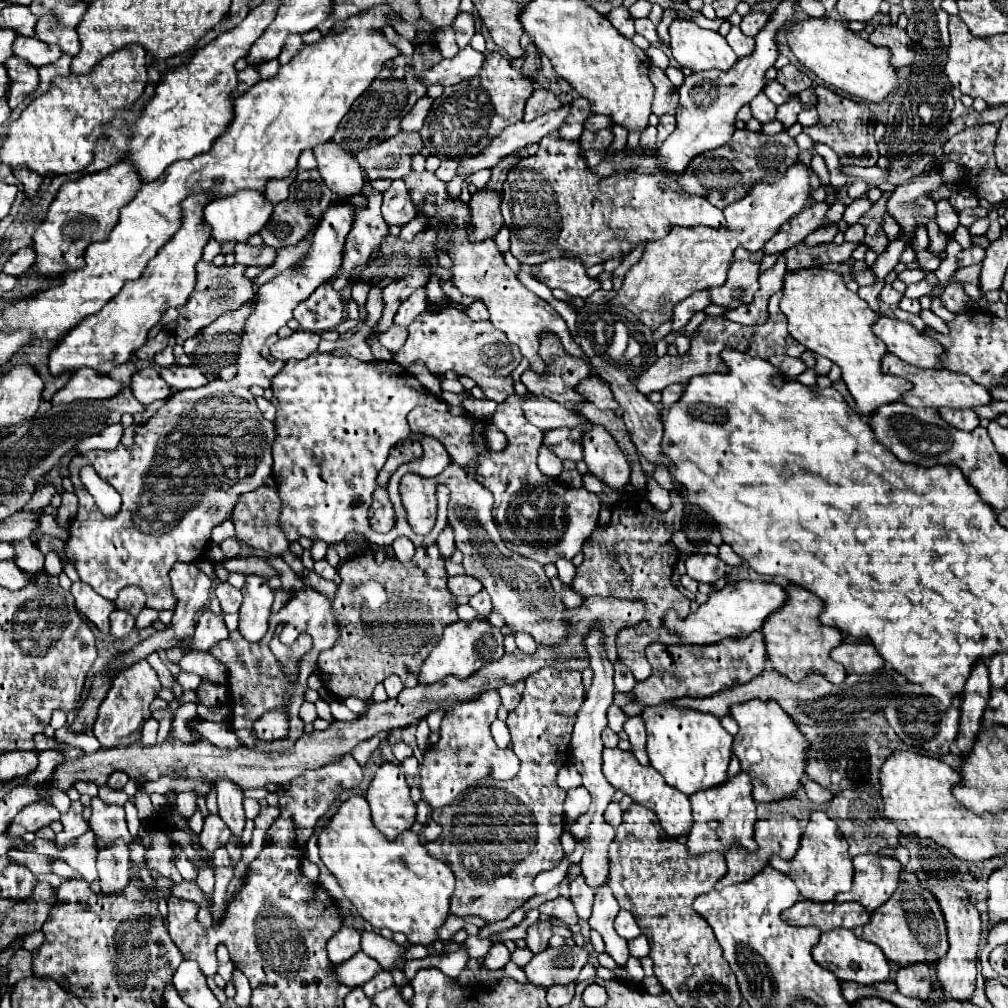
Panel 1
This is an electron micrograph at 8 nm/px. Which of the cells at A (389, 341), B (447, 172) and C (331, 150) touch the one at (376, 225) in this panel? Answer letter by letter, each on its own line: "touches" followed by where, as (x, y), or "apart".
A: apart
B: apart
C: touches (362, 184)

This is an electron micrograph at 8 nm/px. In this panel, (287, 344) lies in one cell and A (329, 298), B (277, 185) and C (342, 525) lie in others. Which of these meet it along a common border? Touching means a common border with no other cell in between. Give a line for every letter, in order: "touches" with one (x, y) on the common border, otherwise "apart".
A: touches (309, 331)
B: apart
C: touches (302, 358)

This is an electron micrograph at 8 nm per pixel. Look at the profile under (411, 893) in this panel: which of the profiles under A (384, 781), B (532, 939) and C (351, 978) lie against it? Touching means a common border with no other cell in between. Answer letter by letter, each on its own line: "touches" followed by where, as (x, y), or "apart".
A: touches (375, 825)
B: apart
C: apart

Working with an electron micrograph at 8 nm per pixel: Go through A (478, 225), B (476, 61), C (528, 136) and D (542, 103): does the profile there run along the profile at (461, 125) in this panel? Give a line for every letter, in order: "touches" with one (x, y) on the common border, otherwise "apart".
A: apart
B: touches (471, 77)
C: touches (491, 140)
D: touches (527, 101)

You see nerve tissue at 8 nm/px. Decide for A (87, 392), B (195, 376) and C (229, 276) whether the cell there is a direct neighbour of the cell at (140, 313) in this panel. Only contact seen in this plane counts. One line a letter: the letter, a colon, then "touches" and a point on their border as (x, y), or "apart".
A: touches (91, 369)
B: apart
C: touches (193, 287)

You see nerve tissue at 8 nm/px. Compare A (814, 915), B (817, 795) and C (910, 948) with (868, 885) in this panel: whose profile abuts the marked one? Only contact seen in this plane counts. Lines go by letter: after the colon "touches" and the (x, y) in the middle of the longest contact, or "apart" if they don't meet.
A: touches (853, 900)
B: apart
C: touches (883, 902)

